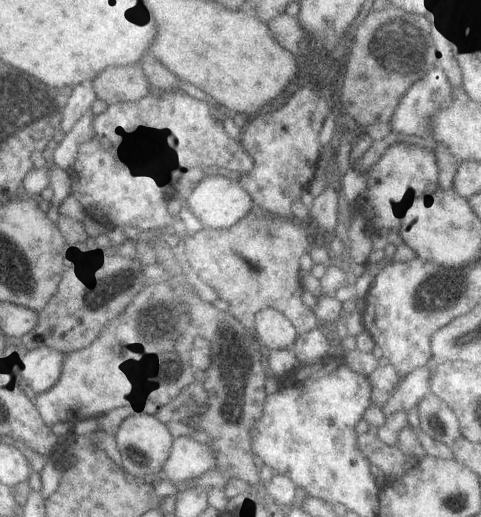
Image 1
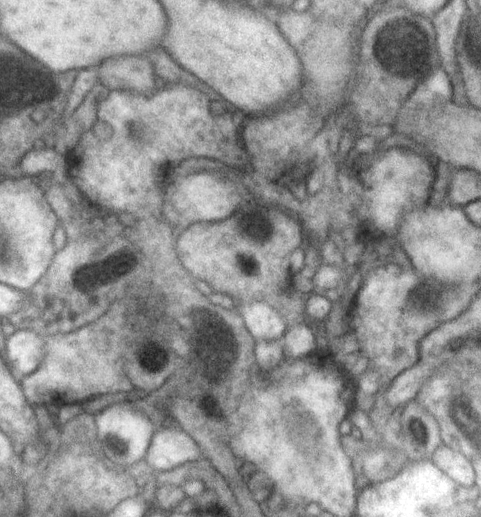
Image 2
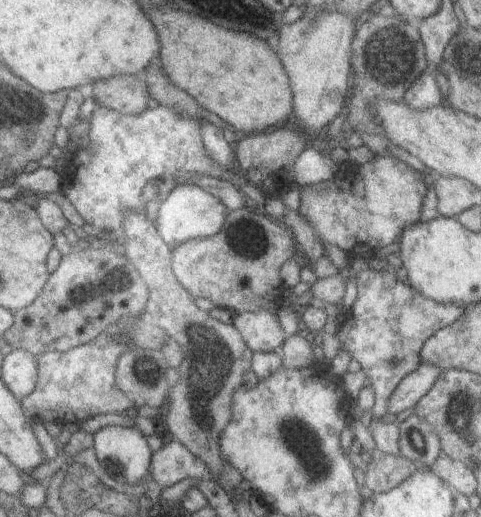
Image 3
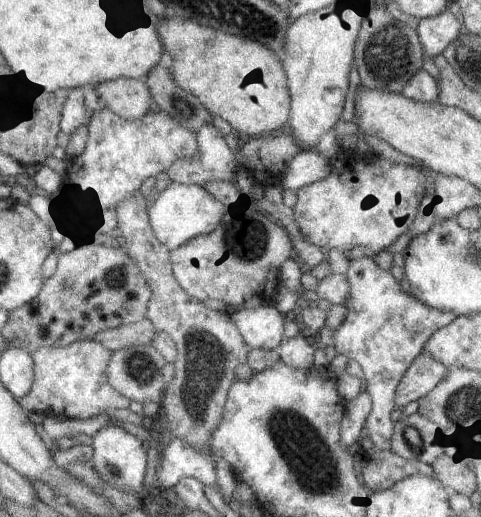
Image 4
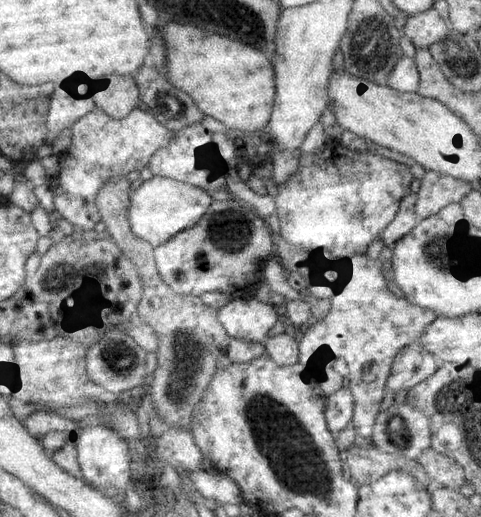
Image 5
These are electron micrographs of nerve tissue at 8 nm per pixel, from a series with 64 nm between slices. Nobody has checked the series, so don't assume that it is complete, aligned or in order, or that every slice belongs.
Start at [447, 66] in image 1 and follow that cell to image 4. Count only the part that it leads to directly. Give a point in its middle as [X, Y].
[435, 34]

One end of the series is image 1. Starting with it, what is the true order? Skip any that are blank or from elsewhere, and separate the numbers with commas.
1, 2, 3, 4, 5

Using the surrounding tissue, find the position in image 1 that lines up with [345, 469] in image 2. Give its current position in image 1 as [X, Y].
[365, 468]

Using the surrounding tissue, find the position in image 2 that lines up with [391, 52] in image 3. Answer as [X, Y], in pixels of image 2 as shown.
[402, 42]

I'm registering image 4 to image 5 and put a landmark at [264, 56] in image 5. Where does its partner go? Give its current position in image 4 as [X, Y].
[279, 61]

